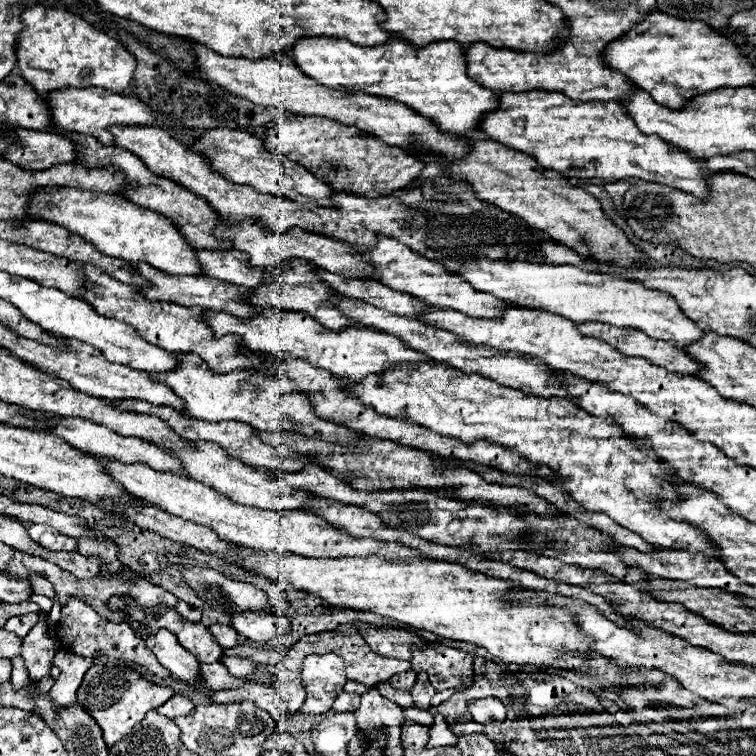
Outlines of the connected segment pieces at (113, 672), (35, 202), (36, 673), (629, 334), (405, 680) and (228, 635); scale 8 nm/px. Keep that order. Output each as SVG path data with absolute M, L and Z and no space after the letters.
M96 661L84 675L78 689L78 703L96 719L104 731L104 741L108 747L118 743L132 727L144 719L146 711L152 711L166 703L174 691L170 687L160 687L148 681L144 675L134 671L128 663L102 663Z
M40 189L30 199L30 213L36 219L52 221L68 231L88 239L106 255L128 263L148 263L172 275L200 275L202 265L196 259L196 249L184 241L186 237L162 213L138 207L130 199L114 193L92 193L80 189Z
M40 611L40 621L22 641L22 657L28 667L28 675L36 681L50 675L50 665L54 657L54 641L48 635L46 613Z
M582 323L582 325L578 325L578 331L582 335L596 337L596 339L610 343L622 355L644 357L650 363L656 363L668 371L696 375L702 369L702 365L698 361L694 361L684 349L678 349L676 345L664 343L660 339L656 341L656 339L644 335L642 331L632 331L628 327L618 329L618 327L612 327L606 323Z
M409 669L407 672L409 673L401 676L397 680L390 680L391 685L395 689L410 690L414 685L416 681L416 671L414 671L413 669Z
M210 625L208 631L216 637L216 641L220 643L222 649L238 645L238 633L230 625Z

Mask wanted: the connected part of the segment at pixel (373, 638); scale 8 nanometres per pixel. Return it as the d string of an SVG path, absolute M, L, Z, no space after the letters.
M356 621L352 623L364 641L370 645L370 649L382 657L394 657L400 661L410 661L412 657L412 647L424 643L418 635L414 635L408 629L394 627L394 625L370 625Z

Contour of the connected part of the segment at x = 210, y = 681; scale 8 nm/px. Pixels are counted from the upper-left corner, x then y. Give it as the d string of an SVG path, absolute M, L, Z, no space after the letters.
M220 661L210 663L210 665L202 665L202 679L204 679L204 685L210 687L212 691L218 691L218 689L238 689L238 687L248 683L246 677L230 675L228 669Z

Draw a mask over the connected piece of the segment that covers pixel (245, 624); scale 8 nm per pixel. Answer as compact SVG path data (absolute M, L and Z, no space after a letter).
M238 611L232 615L232 627L246 639L256 643L268 643L276 637L280 627L288 627L290 621L270 611Z

